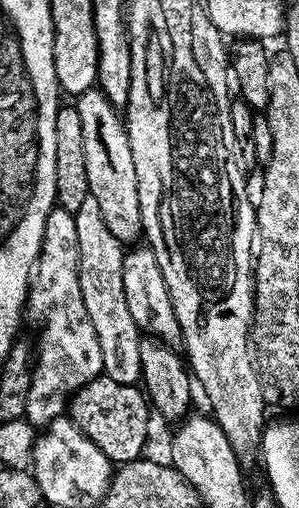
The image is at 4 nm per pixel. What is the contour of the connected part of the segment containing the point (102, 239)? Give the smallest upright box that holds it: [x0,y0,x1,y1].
[73,196,143,385]

